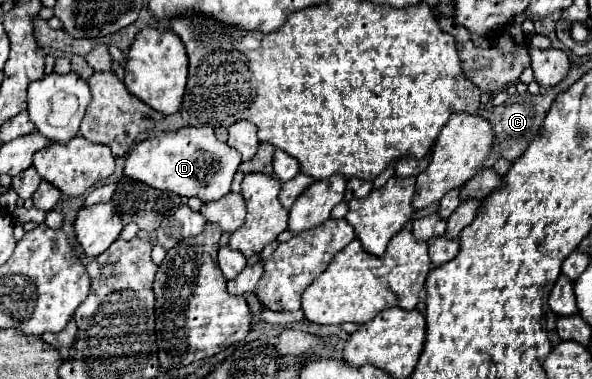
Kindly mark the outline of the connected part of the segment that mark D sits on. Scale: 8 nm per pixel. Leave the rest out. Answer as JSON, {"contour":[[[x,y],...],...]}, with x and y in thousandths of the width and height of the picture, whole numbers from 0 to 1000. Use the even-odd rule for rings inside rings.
{"contour":[[[307,335],[301,346],[277,346],[257,367],[243,367],[236,372],[216,409],[213,435],[209,435],[209,462],[223,467],[230,478],[250,483],[260,499],[270,504],[291,504],[304,520],[334,520],[338,530],[351,536],[351,530],[365,530],[372,520],[378,520],[389,504],[389,483],[395,456],[402,451],[405,435],[405,409],[402,398],[389,393],[382,377],[372,377],[361,356],[358,335]]]}

